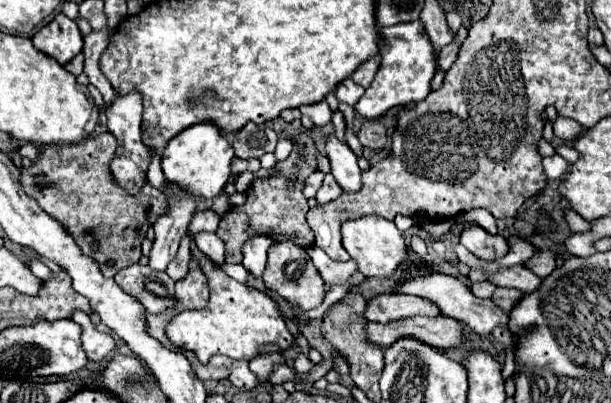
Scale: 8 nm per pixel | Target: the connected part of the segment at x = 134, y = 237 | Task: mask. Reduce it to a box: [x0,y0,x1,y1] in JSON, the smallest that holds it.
[19,133,167,277]

